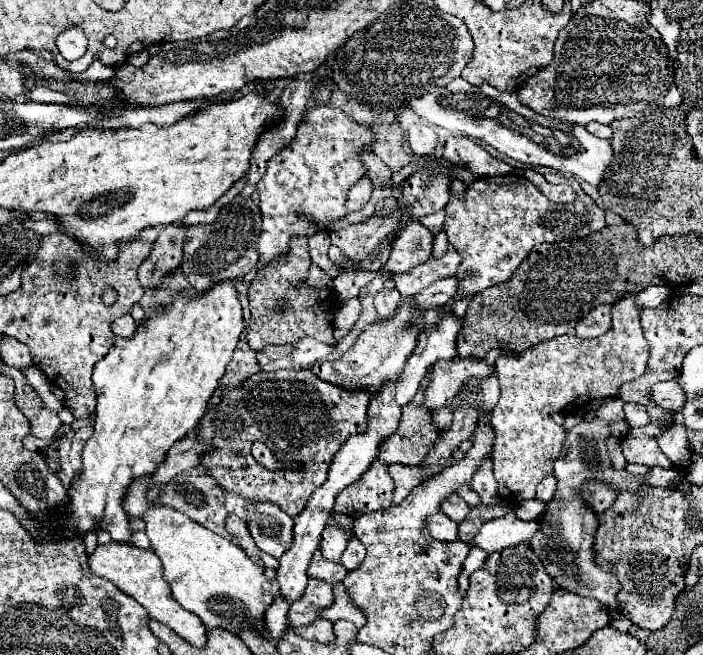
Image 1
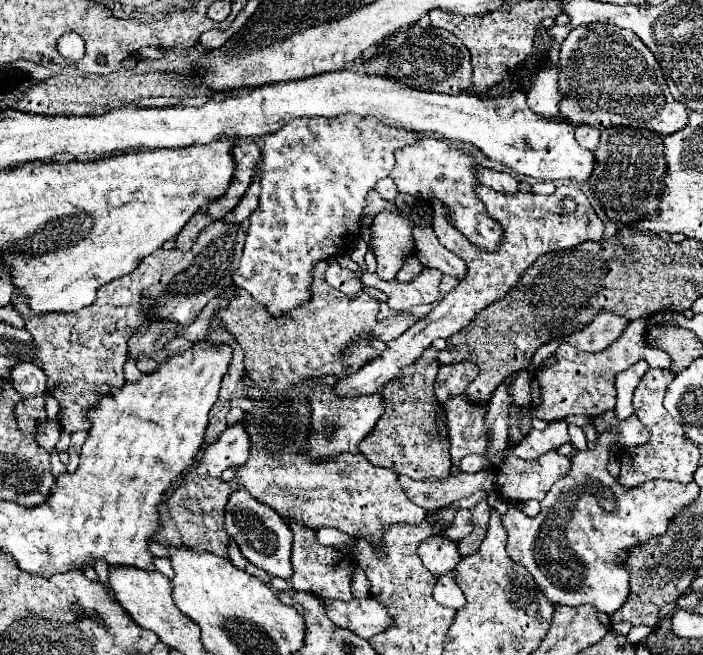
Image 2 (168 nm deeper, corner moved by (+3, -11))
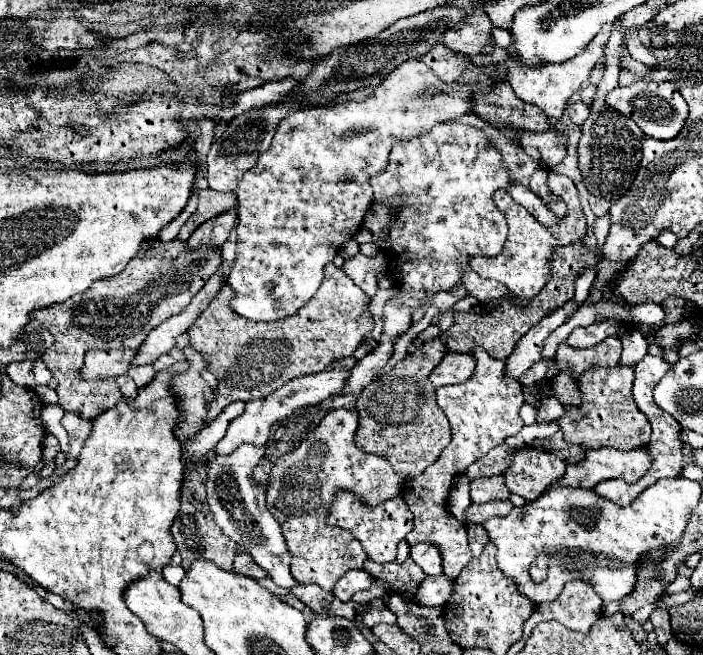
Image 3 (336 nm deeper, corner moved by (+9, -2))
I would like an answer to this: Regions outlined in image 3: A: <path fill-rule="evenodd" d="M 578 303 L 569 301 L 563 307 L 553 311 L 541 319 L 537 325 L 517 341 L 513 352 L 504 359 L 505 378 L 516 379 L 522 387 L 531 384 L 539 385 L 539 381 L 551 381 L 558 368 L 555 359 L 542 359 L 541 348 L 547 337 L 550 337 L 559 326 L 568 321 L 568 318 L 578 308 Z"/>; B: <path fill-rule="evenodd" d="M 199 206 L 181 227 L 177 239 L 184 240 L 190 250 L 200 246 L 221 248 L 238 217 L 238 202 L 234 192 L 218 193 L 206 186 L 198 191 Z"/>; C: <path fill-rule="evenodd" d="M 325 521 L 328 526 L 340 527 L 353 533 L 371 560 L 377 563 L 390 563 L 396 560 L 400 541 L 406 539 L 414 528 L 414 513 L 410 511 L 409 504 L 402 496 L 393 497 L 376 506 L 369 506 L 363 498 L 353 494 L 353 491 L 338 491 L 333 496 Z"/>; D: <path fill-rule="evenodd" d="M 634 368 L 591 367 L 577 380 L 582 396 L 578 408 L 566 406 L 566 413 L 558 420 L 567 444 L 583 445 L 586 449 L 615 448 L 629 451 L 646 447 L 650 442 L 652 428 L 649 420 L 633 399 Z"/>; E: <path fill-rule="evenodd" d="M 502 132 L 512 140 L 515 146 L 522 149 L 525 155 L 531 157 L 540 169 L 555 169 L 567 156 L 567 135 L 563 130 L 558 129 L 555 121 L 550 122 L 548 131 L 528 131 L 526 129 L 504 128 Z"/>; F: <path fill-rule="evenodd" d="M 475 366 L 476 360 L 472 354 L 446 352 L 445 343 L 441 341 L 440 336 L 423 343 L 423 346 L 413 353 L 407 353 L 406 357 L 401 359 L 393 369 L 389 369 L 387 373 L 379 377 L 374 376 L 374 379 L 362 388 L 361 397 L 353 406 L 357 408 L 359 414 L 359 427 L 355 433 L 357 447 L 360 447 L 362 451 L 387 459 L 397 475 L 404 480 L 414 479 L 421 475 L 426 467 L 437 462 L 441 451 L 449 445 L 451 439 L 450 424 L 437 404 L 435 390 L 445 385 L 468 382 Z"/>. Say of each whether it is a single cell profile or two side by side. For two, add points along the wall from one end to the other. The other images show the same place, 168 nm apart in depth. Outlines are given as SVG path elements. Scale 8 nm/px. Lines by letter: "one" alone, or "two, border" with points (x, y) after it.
A: two, border (542, 359), (525, 370), (518, 377), (518, 380)
B: two, border (236, 200), (230, 209), (205, 220), (186, 241)
C: one
D: one
E: one
F: two, border (446, 352), (429, 375), (429, 380), (435, 388)

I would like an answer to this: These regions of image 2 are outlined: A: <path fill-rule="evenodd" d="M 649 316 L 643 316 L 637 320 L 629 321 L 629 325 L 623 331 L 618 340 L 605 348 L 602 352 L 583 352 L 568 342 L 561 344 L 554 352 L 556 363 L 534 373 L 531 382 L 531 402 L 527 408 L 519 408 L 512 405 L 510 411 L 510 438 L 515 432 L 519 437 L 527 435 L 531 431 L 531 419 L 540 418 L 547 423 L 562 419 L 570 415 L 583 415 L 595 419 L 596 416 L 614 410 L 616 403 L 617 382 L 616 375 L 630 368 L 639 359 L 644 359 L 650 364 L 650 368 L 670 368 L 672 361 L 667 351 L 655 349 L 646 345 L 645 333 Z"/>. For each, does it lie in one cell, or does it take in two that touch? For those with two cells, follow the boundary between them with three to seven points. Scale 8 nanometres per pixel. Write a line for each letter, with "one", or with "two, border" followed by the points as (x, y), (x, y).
A: one

